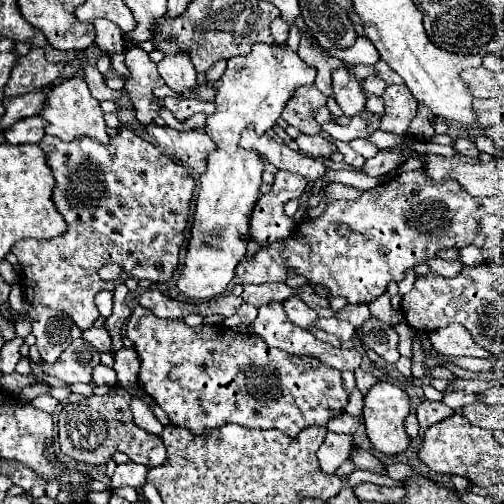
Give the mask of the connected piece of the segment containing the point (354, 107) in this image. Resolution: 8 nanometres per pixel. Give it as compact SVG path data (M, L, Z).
M338 68L332 72L332 90L336 102L348 118L362 114L366 110L366 94L362 92L358 80L352 78L346 68Z

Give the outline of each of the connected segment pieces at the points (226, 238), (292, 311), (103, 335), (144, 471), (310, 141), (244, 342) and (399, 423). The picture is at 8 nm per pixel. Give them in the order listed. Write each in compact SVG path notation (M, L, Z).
M254 44L248 56L228 60L214 98L216 114L208 116L204 126L204 132L218 144L218 150L208 156L208 170L200 176L192 238L178 278L178 290L192 302L206 302L224 294L234 278L236 264L246 256L250 216L260 198L260 186L264 184L264 160L254 150L240 146L240 134L248 126L252 126L258 136L266 134L280 118L294 90L312 84L314 76L314 68L306 66L290 48L280 48L278 44Z
M292 296L292 298L284 300L282 306L284 306L288 318L290 318L294 324L298 324L300 328L314 328L314 322L318 320L318 314L316 314L310 306L306 306L306 304L302 302L302 298Z
M100 326L100 328L90 328L90 330L84 330L82 332L82 338L88 342L88 344L92 344L98 352L114 352L112 350L112 346L110 346L110 334L108 334L108 330L104 328L104 326Z
M126 462L120 464L112 476L112 488L120 488L120 486L132 486L136 490L140 490L146 484L146 476L148 476L148 468L144 464L136 464L136 462Z
M300 134L300 136L296 138L296 142L298 142L298 146L300 146L300 150L302 150L304 154L310 154L310 156L314 156L314 158L330 158L332 154L338 152L338 148L334 146L334 142L322 138L320 134L314 134L314 136Z
M136 306L126 322L126 336L134 342L134 350L142 360L138 382L144 392L168 414L172 424L208 436L208 432L224 424L240 424L246 428L276 428L288 436L298 436L308 426L324 426L330 418L340 416L348 404L348 394L342 386L340 370L328 368L312 356L288 354L280 348L268 348L264 340L244 334L224 324L200 324L190 328L178 318L158 318L148 308Z
M378 382L376 386L372 386L372 390L368 392L368 396L364 400L364 424L366 424L366 434L368 434L370 442L374 444L376 452L394 456L408 448L410 438L404 428L404 420L408 414L410 414L410 398L404 390L388 384L388 382Z

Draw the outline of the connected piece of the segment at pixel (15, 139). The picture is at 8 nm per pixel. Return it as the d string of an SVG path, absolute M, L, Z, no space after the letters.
M42 116L24 118L10 128L6 128L6 142L8 144L38 144L46 134L48 122Z

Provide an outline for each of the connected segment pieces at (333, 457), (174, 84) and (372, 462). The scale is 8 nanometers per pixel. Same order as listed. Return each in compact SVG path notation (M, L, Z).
M328 432L324 444L318 448L318 460L320 460L320 468L328 474L332 474L352 452L352 448L356 446L354 442L354 434L336 434L336 432Z
M178 52L158 62L158 72L174 92L186 92L196 84L196 70L188 54Z
M354 450L352 460L354 460L356 468L360 468L360 470L368 470L374 474L386 474L386 464L370 450Z

